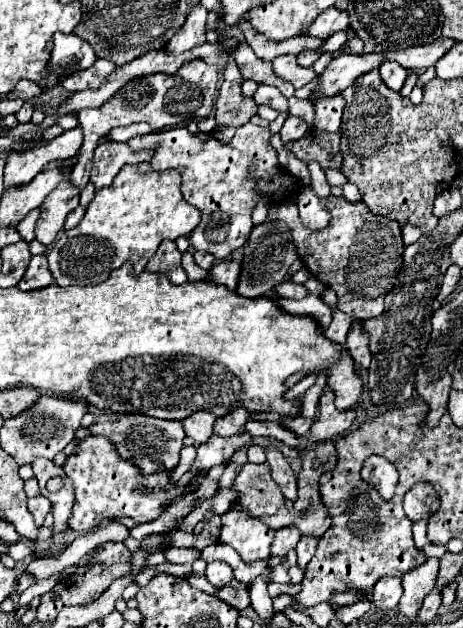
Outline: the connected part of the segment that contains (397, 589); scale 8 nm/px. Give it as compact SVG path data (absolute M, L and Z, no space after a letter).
M380 578L380 582L376 582L376 586L372 588L372 604L382 612L396 608L400 596L402 596L400 578Z

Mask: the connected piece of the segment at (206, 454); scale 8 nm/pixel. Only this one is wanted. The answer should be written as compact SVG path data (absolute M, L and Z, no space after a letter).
M244 432L240 436L228 436L228 438L212 434L208 438L208 442L198 446L198 456L196 456L196 462L192 466L192 472L218 466L218 464L222 464L222 460L230 458L240 446L249 447L250 445L251 436L248 432Z

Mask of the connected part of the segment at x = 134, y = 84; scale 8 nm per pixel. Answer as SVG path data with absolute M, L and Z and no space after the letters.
M192 60L184 64L176 74L150 74L144 78L134 78L132 82L124 84L108 102L100 108L86 108L82 110L80 122L84 130L84 144L80 148L78 162L72 170L72 182L82 190L92 172L92 156L98 146L98 140L106 136L116 126L128 126L132 122L146 122L152 130L162 130L168 126L184 126L192 120L202 120L212 112L214 96L218 86L218 68L206 64L204 60Z

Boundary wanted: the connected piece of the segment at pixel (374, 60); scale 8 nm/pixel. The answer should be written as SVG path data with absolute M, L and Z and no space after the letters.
M342 54L334 58L326 70L320 76L318 86L312 92L312 98L322 96L334 96L340 94L344 88L348 88L360 74L366 74L372 68L378 68L384 60L384 54L366 54L366 56L354 56L354 54Z

